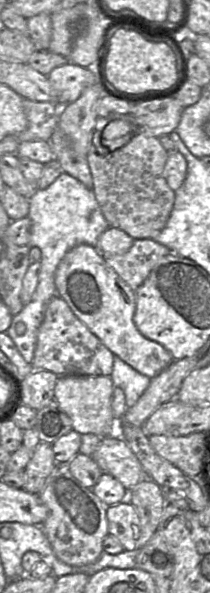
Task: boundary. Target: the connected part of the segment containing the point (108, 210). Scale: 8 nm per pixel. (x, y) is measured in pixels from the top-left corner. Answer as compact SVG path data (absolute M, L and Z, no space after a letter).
M129 113L97 117L86 155L93 178L93 192L110 227L125 231L135 240L155 238L165 228L175 202L175 191L164 177L168 152L159 138L140 130L128 144L111 152L101 144L101 135L106 125L116 119L135 125L135 118Z

